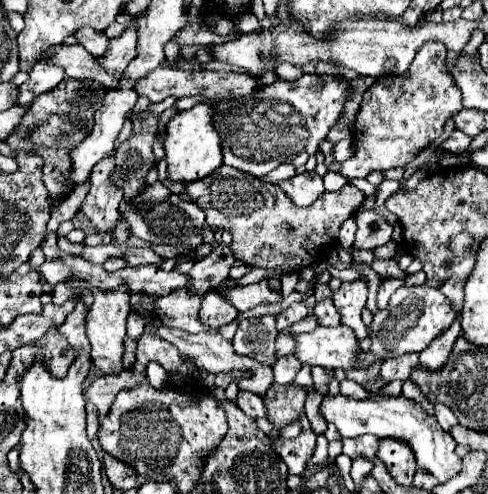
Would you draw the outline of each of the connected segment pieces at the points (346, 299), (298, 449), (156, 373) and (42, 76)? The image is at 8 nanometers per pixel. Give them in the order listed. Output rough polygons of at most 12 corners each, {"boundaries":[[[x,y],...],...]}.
{"boundaries":[[[367,281],[343,283],[333,293],[341,323],[363,341]],[[269,433],[271,447],[293,475],[305,475],[315,451],[315,433],[295,439]],[[159,363],[147,365],[149,385],[167,389],[167,371]],[[37,63],[19,87],[17,103],[29,107],[67,75],[59,65]]]}

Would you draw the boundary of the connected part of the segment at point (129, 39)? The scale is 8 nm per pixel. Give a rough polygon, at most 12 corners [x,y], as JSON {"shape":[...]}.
{"shape":[[137,21],[109,41],[101,67],[119,76],[137,53]]}

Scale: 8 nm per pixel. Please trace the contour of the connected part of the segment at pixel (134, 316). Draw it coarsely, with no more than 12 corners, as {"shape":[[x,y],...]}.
{"shape":[[137,313],[127,318],[127,335],[135,341],[143,335],[145,320]]}

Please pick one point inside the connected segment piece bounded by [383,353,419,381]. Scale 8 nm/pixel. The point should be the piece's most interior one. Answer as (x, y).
(401, 369)

